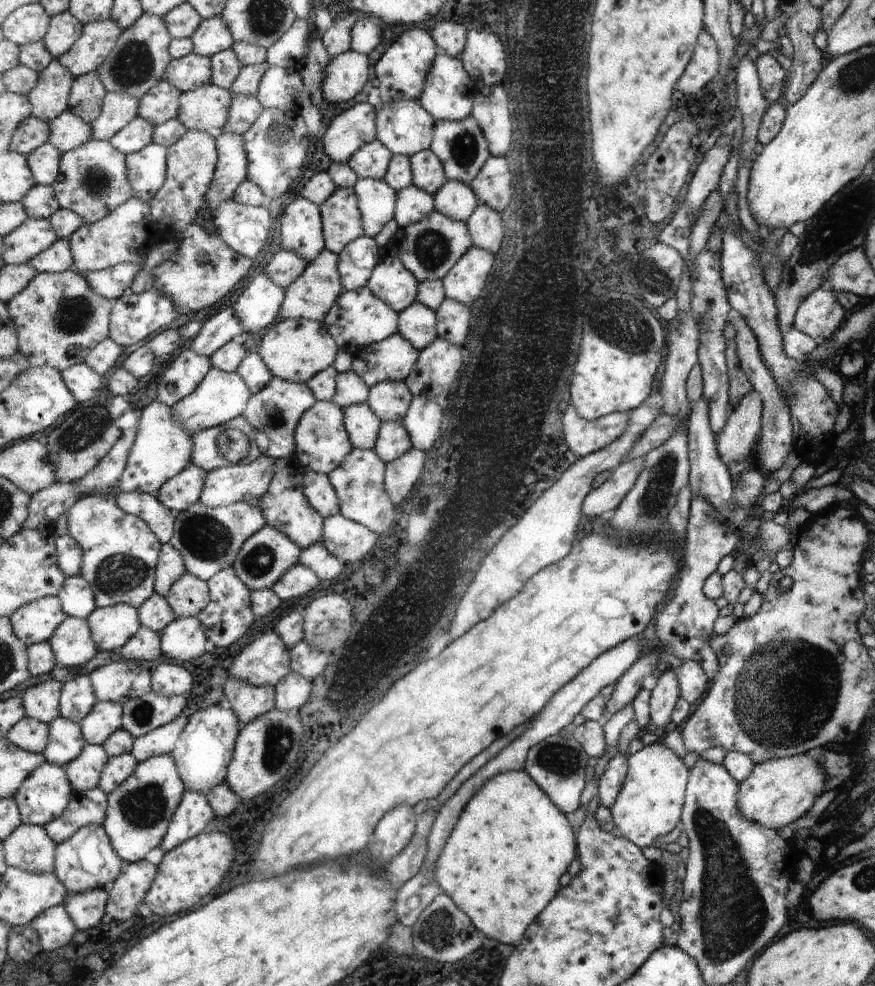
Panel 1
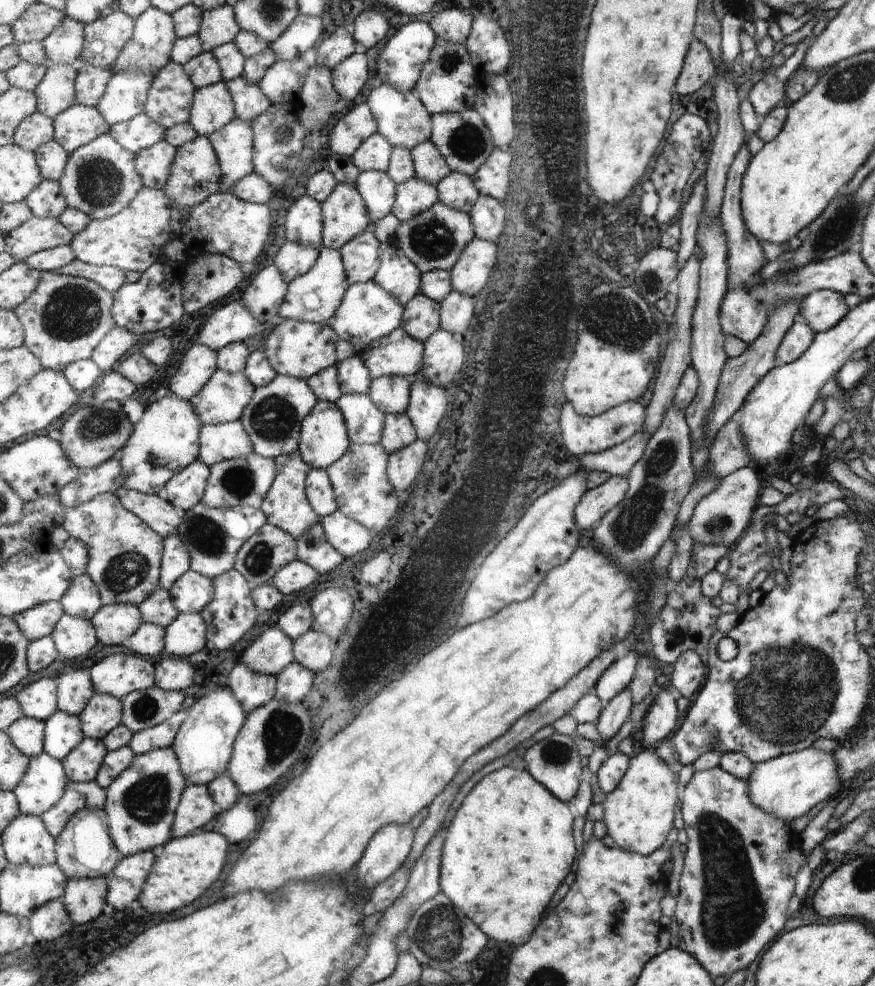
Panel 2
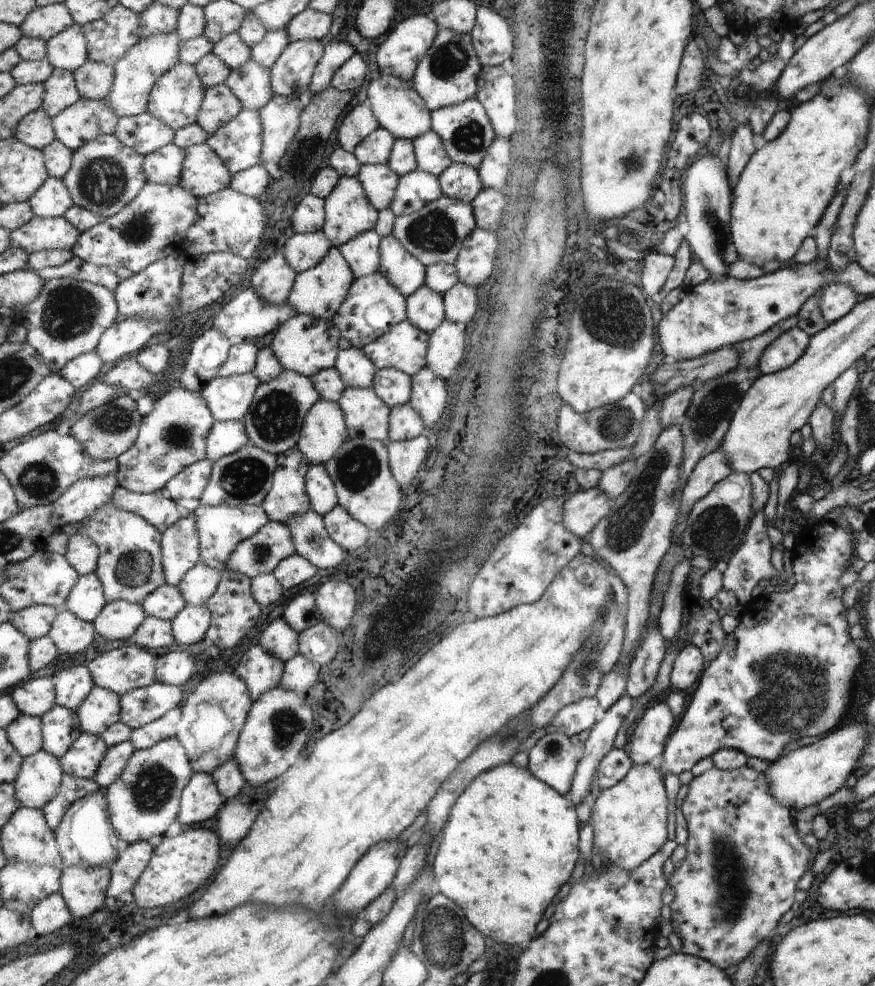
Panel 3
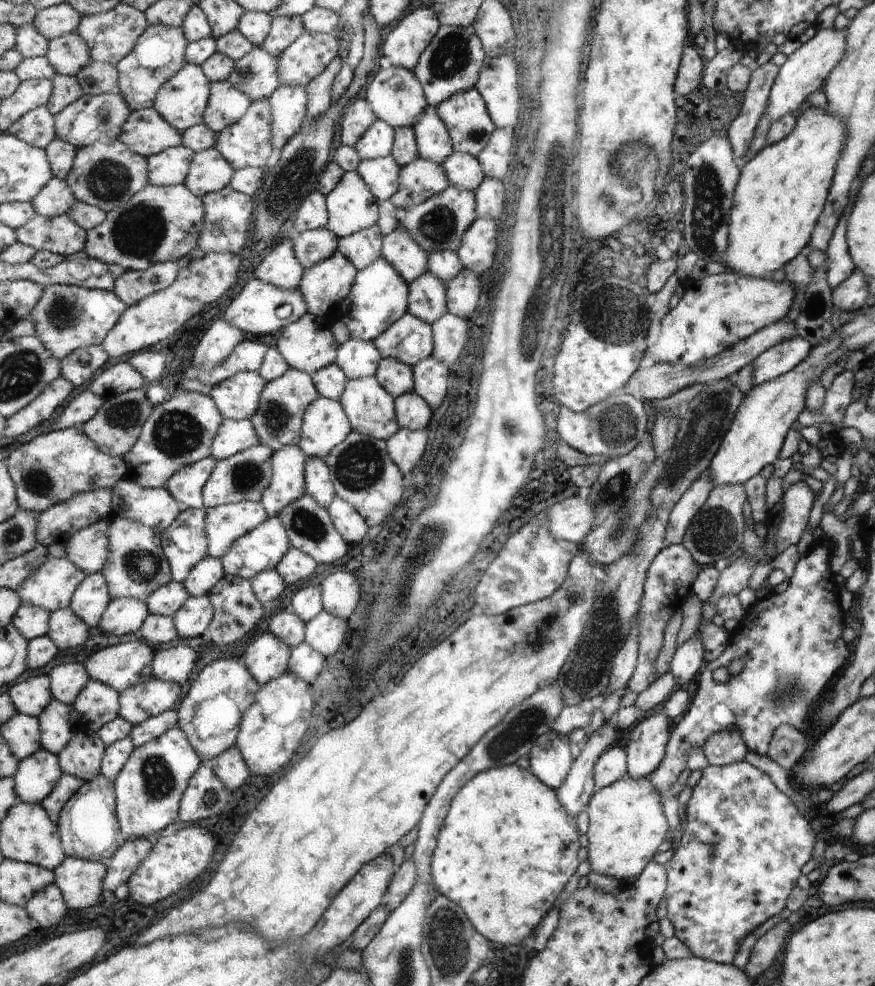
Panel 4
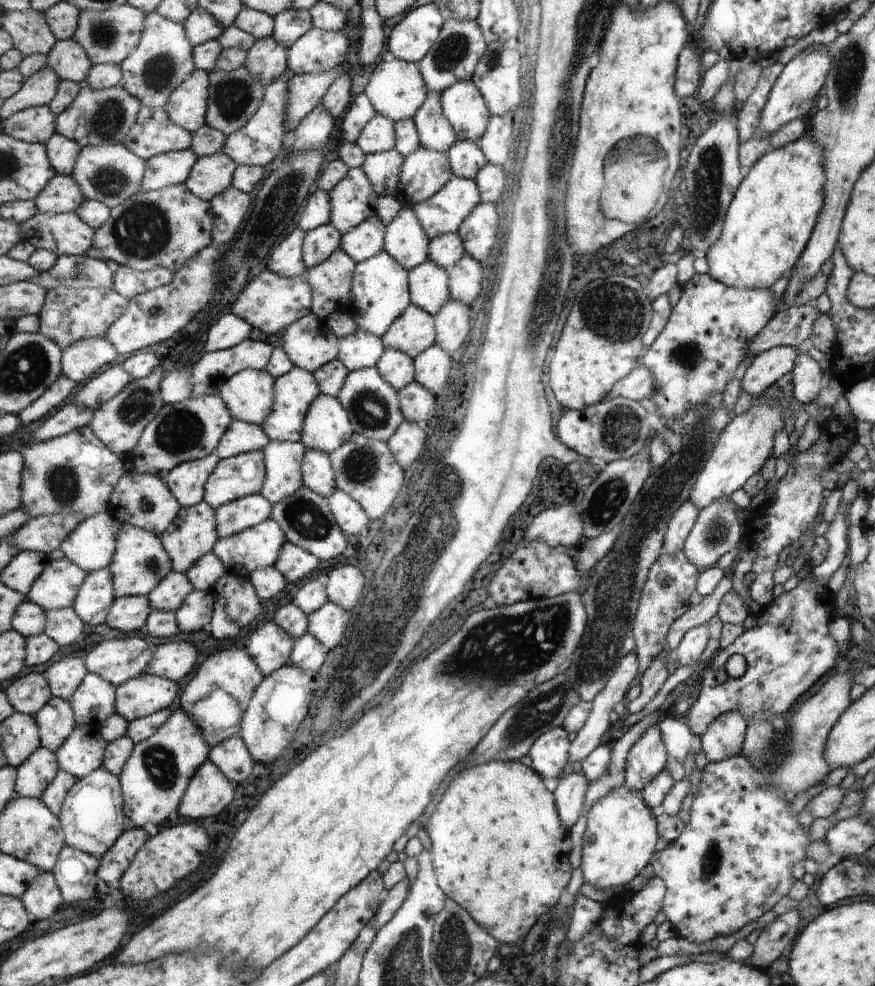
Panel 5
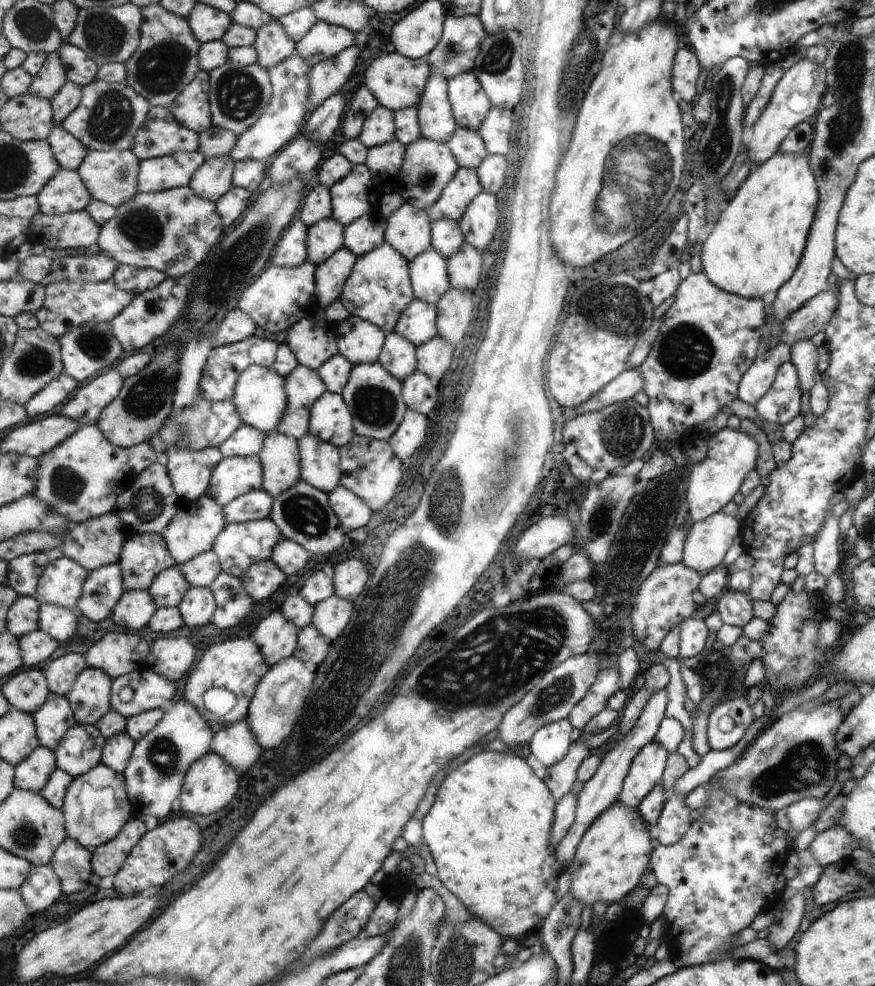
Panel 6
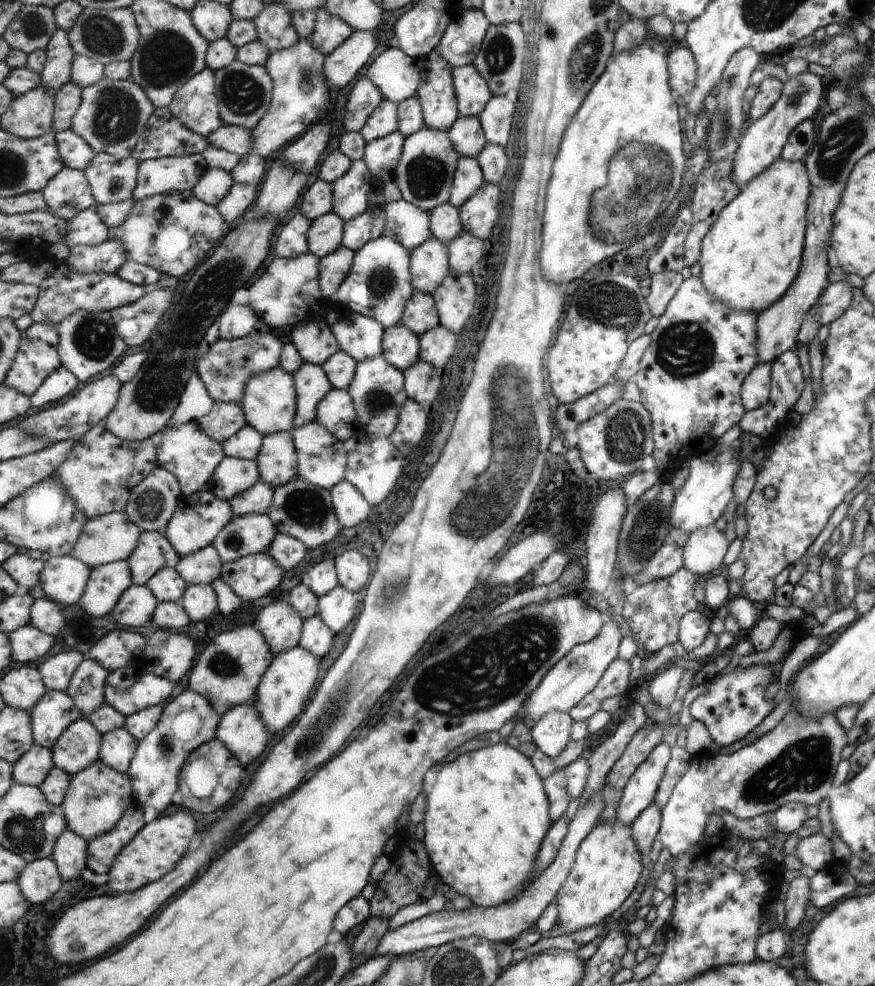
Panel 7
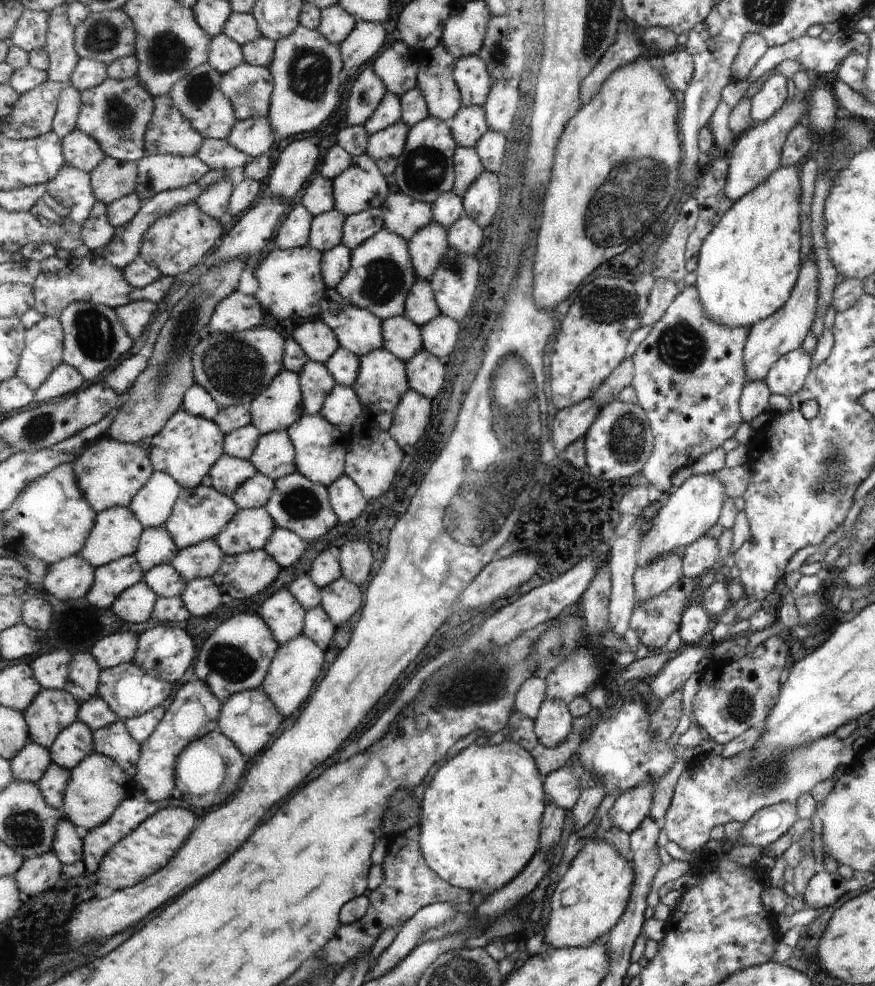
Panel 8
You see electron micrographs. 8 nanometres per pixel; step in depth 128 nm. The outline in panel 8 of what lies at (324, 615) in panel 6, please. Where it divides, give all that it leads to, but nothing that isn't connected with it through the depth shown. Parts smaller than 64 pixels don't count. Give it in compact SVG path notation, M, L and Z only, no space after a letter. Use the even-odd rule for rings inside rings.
M343 576L334 580L332 584L328 584L321 592L321 607L335 627L352 618L352 614L362 606L360 588Z

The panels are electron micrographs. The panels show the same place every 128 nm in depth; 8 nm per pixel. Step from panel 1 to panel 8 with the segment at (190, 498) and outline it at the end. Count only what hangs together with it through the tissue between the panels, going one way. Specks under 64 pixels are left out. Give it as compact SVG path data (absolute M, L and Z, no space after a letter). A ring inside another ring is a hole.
M182 407L167 427L151 440L149 447L156 471L172 474L183 488L196 488L208 482L210 472L226 455L226 440L227 434L219 424L202 416L194 416Z

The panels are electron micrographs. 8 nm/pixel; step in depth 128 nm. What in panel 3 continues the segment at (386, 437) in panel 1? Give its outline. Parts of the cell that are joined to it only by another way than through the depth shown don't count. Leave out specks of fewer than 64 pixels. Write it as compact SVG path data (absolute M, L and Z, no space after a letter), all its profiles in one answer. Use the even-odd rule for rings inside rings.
M411 403L404 406L394 406L391 408L390 426L388 426L389 441L415 439L424 430L423 417Z

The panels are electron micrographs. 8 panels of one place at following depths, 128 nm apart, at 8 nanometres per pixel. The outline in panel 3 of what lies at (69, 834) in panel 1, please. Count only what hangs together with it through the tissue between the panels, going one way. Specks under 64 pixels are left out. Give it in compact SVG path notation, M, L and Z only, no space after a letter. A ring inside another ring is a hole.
M66 774L59 795L43 810L52 830L56 830L62 824L72 804L102 790L103 787L96 779L86 780Z

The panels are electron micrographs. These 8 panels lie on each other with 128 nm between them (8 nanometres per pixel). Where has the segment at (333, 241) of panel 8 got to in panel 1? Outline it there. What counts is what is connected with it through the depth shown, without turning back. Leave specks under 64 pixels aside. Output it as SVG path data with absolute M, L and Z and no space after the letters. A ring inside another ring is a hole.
M283 248L274 255L264 272L274 280L274 284L285 289L303 274L307 264L307 260L304 260L303 256L298 256L297 252Z

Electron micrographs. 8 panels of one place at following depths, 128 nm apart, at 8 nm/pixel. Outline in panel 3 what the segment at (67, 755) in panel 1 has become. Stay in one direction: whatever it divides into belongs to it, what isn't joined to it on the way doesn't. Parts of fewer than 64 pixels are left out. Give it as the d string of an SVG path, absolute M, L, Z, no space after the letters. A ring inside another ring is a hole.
M58 703L54 710L43 716L43 732L45 749L54 756L64 758L83 733L79 712Z

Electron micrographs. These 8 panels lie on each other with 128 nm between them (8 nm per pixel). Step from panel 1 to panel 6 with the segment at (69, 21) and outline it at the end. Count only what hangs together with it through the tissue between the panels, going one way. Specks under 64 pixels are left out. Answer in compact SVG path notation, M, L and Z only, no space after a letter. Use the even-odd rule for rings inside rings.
M68 42L60 52L67 65L68 77L71 81L84 88L95 83L101 67L94 58L90 57L82 48Z

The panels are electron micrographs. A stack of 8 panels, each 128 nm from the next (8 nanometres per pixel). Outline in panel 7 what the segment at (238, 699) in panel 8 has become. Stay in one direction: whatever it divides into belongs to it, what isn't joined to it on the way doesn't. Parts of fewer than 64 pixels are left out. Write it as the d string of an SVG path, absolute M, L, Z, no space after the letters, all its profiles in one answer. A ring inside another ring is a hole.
M254 703L233 706L220 720L218 738L236 753L236 756L250 764L266 748L268 728L262 722Z

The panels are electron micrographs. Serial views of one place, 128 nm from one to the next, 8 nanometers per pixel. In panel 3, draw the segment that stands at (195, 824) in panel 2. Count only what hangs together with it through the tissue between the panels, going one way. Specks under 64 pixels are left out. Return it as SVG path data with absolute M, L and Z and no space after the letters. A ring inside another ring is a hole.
M197 772L182 792L178 821L190 826L204 824L217 816L228 801L213 774Z

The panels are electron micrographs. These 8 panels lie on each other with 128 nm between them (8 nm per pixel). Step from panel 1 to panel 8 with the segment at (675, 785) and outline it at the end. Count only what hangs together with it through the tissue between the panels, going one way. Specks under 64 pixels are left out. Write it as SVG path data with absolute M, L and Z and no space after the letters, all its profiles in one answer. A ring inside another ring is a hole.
M587 839L549 899L551 912L548 923L544 926L546 934L543 941L547 948L587 947L600 934L615 928L620 916L627 910L626 904L630 902L632 884L635 884L632 868L633 862L628 862L624 856L620 856L620 852L616 852L616 848L612 848L612 844L608 844L606 840ZM568 888L576 890L578 900L570 906L564 906L562 896Z

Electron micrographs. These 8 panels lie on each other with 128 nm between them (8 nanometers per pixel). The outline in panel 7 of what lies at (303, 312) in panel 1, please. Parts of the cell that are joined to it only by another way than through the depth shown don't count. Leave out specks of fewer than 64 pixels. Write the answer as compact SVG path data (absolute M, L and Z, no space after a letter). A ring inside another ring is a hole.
M340 246L319 260L319 285L325 299L333 299L342 281L350 274L355 252Z

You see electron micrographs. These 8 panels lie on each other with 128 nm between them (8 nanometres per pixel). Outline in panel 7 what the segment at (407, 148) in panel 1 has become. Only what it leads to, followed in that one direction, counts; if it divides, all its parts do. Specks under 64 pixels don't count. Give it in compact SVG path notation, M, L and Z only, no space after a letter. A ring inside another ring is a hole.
M398 48L384 50L371 65L365 75L382 93L384 99L399 104L412 96L418 96L422 81L422 60L412 58Z

